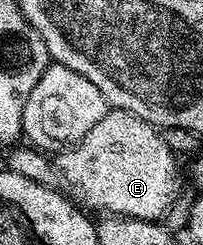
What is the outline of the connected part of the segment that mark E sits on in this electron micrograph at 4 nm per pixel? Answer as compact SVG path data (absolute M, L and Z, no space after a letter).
M109 109L108 113L72 146L66 146L54 158L54 170L85 207L104 210L105 215L137 218L143 222L163 219L168 205L176 198L176 161L178 155L166 146L161 131L128 110Z

